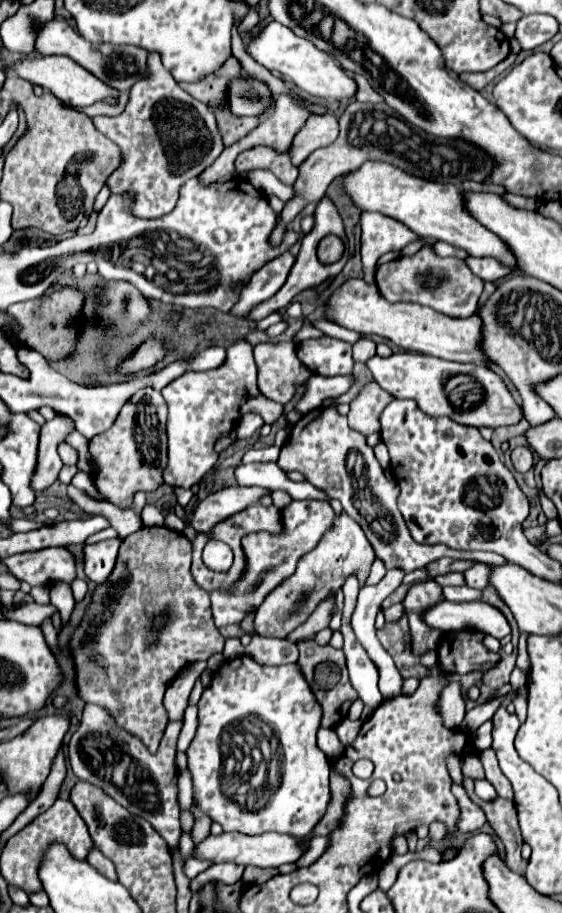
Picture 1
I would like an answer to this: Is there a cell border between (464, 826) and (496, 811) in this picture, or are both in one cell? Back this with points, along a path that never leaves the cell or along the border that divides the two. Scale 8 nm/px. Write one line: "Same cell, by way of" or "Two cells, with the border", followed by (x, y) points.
Two cells, with the border (464, 787), (471, 800), (481, 806), (483, 812), (485, 812), (487, 823)

